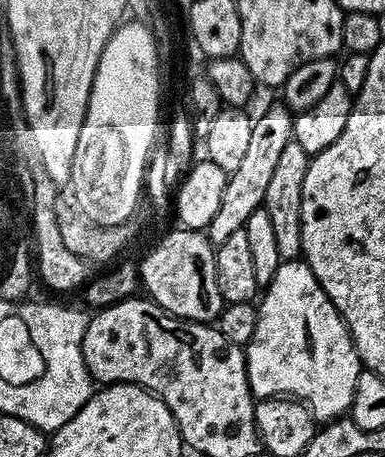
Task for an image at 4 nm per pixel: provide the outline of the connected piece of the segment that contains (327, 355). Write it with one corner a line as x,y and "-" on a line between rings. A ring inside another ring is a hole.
304,260
282,261
271,284
264,287
257,306
255,336
251,336
244,351
247,380
254,399
278,396
296,398
309,407
314,419
321,424
342,417
353,403
355,380
363,369
361,358
353,347
353,337
345,327
341,314
331,304
315,272
311,272
308,262

